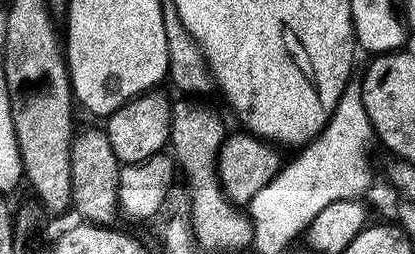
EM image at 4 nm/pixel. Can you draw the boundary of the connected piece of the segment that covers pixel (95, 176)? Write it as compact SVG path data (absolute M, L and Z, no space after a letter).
M87 128L81 129L74 135L71 152L71 174L72 174L72 202L71 206L74 213L77 212L80 219L95 225L107 226L119 214L118 205L118 184L119 174L121 173L121 163L115 158L114 150L111 148L109 136L104 129Z

